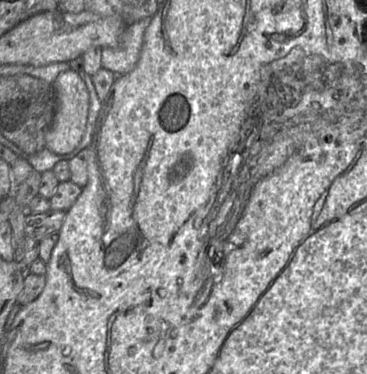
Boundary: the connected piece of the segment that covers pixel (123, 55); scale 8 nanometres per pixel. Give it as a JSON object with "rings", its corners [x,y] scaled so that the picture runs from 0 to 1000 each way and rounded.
{"rings":[[[414,45],[349,67],[319,126],[283,126],[275,134],[278,182],[294,184],[316,201],[335,201],[360,190],[381,155],[392,88]]]}

